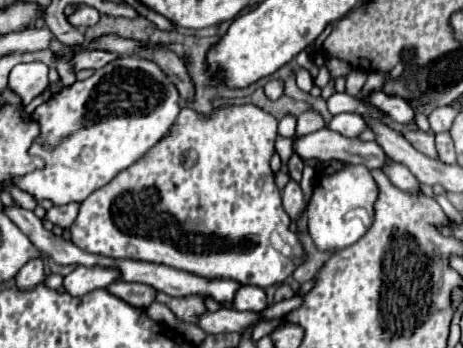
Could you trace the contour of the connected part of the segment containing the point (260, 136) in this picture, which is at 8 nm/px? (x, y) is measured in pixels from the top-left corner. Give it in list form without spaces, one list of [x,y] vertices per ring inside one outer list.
[[[243,104],[243,106],[219,106],[211,110],[209,114],[197,112],[193,108],[181,108],[179,118],[171,126],[171,130],[133,166],[121,170],[109,184],[103,188],[95,190],[91,196],[87,196],[81,206],[75,222],[71,224],[71,242],[79,246],[85,252],[91,254],[101,254],[109,258],[131,258],[131,260],[145,260],[145,262],[157,262],[157,264],[167,264],[177,270],[187,270],[197,276],[207,276],[207,278],[233,278],[241,284],[253,284],[259,288],[267,288],[271,284],[281,284],[285,278],[289,278],[299,264],[307,260],[307,252],[295,232],[289,230],[289,216],[283,210],[281,204],[281,192],[275,184],[273,170],[269,166],[271,156],[275,154],[275,138],[277,138],[277,120],[269,112],[253,106],[253,104]]]

